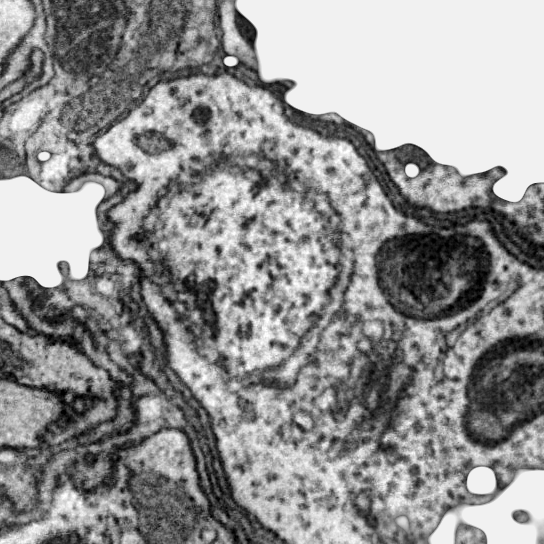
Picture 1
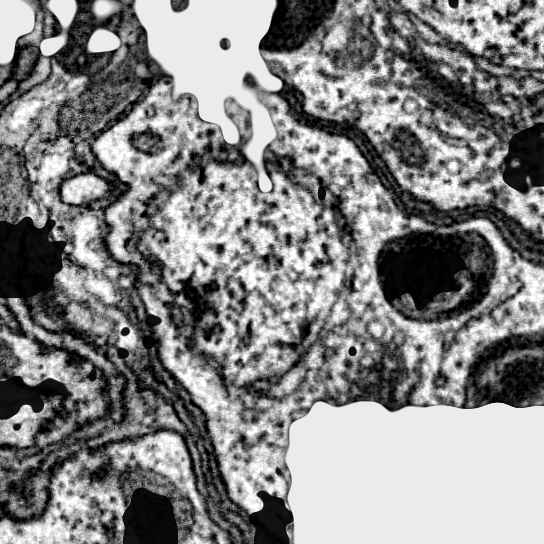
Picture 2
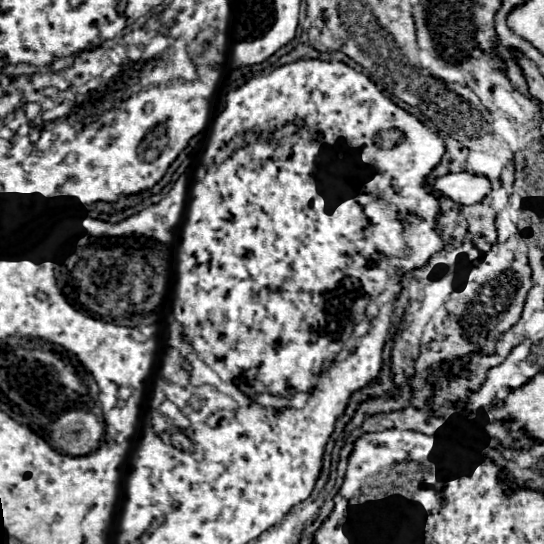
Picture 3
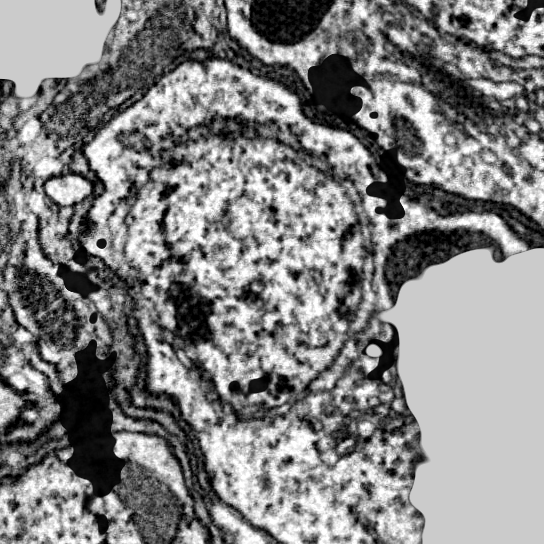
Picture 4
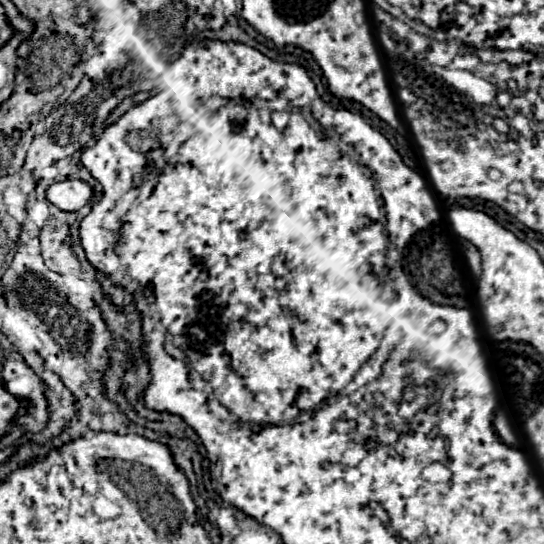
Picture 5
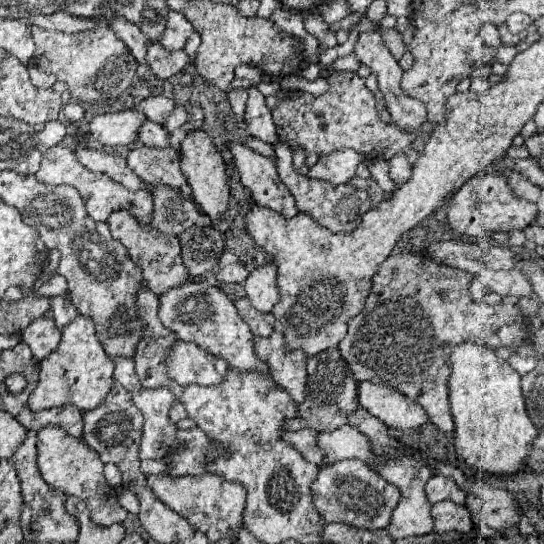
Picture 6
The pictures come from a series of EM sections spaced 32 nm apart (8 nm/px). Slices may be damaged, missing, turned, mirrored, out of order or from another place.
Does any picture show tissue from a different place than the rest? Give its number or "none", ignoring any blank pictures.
6

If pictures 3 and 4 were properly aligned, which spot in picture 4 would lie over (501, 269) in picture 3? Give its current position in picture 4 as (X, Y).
(37, 270)

